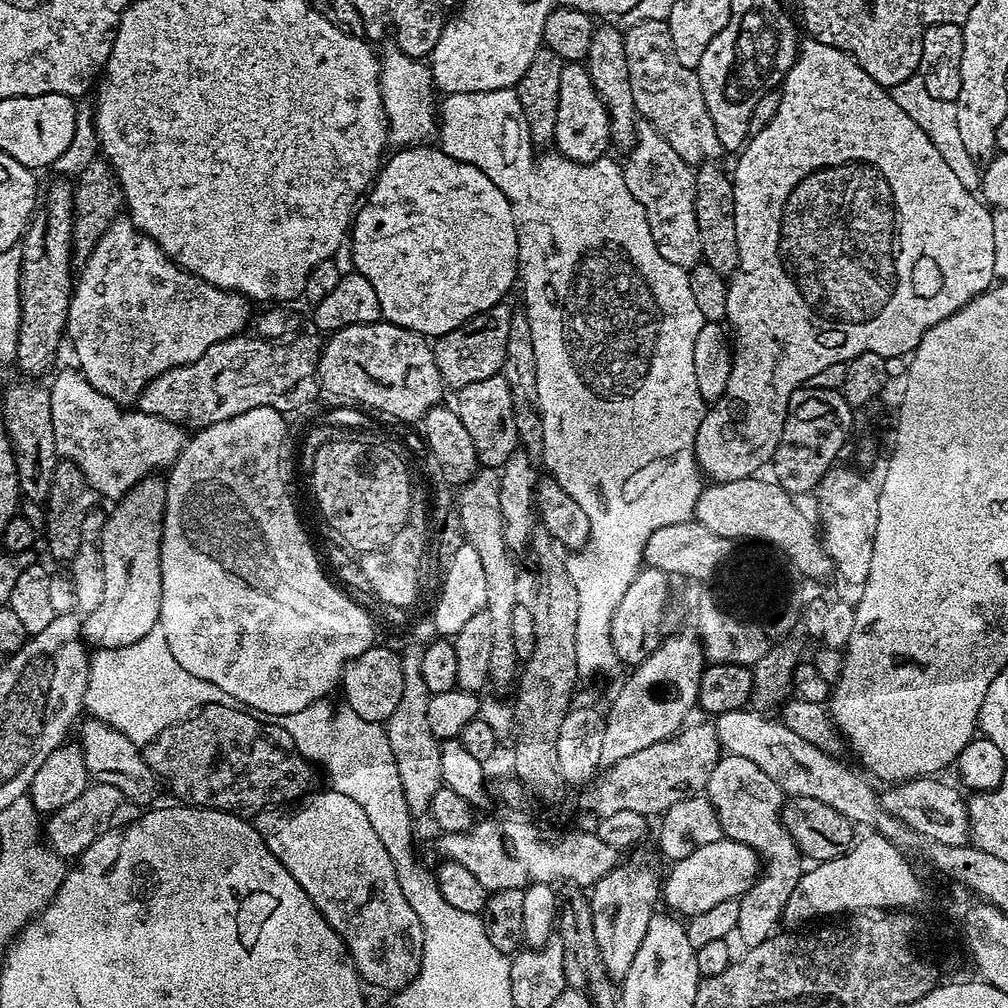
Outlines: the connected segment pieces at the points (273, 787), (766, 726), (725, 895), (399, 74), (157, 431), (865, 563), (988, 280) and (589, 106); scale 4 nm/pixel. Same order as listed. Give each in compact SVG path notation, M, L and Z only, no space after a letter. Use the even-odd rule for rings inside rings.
M228 702L207 704L185 720L170 725L149 744L143 745L142 755L154 775L180 799L177 801L197 808L213 808L241 818L255 818L264 808L295 802L313 787L313 765L293 749L290 734L286 734L279 723L265 722L259 715Z
M743 707L715 717L714 727L720 747L727 755L754 762L754 766L758 766L758 770L763 770L765 774L770 774L770 778L774 778L774 782L778 782L780 789L788 796L818 798L818 802L834 806L834 810L851 820L853 825L865 824L868 827L865 829L871 830L875 835L885 836L891 844L899 845L900 840L910 836L909 829L901 824L898 817L882 810L877 789L872 789L867 784L869 781L859 771L851 772L842 761L827 756L821 745L811 744L800 738L779 719L767 718Z
M722 838L718 842L710 842L710 846L694 850L694 854L675 861L669 868L672 869L668 877L662 880L663 903L668 903L673 913L691 918L702 914L702 910L718 906L718 902L739 900L752 889L752 884L762 871L762 861L750 846Z
M389 46L384 56L382 52L379 62L380 93L388 119L389 145L397 149L423 145L427 141L424 139L438 128L438 89L432 81L432 69L423 59L408 56L395 46Z
M72 368L58 373L48 388L57 457L73 460L92 489L101 497L109 496L112 502L125 496L135 484L149 479L155 468L171 469L184 449L185 429L154 414L128 412L132 410L125 410L106 394L94 390L83 372Z
M835 464L819 480L814 489L815 496L821 543L831 558L833 571L854 588L861 587L869 576L870 555L873 553L879 496L877 485L850 468Z
M811 38L805 41L805 44L803 41L799 45L796 61L787 65L784 85L779 85L778 88L780 101L774 118L770 118L766 127L745 143L739 153L741 156L736 164L736 174L731 177L740 259L728 280L726 298L732 369L726 390L717 400L711 401L710 407L705 411L694 442L697 469L709 481L718 484L757 475L761 471L759 468L771 461L778 446L778 438L782 438L790 394L794 394L796 388L807 385L809 380L828 366L833 366L834 363L847 364L858 354L869 352L885 358L907 357L920 345L926 330L957 312L994 284L994 237L989 205L976 192L966 190L966 186L958 182L954 170L950 170L942 154L934 150L934 142L930 142L930 138L926 138L922 129L906 115L906 110L902 110L902 106L894 102L891 91L874 82L874 78L870 78L870 74L866 74L866 70L858 66L854 57Z
M580 62L565 63L562 82L558 82L558 118L554 126L554 148L559 155L579 164L601 159L610 148L610 118L594 82L590 82L587 67Z

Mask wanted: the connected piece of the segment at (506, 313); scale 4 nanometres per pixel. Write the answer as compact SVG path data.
M504 302L498 303L444 336L435 337L432 353L449 389L459 390L470 382L482 382L482 378L495 376L503 369L506 340L510 338L510 318L513 313L513 309L506 305Z

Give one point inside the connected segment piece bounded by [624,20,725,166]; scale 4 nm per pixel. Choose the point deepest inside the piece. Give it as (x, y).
(668, 96)

